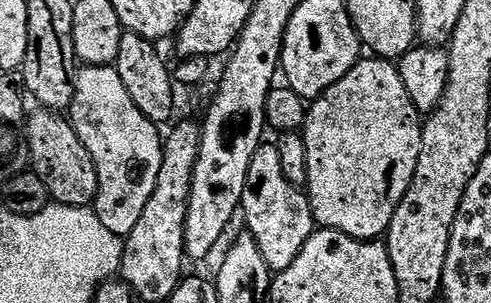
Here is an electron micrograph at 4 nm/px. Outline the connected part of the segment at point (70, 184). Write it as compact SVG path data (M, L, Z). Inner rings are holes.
M36 110L33 116L31 113L27 117L26 135L31 167L48 187L49 197L57 204L89 207L95 201L98 190L96 164L90 158L86 146L82 146L71 123L63 115L51 110Z

